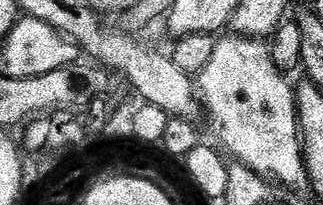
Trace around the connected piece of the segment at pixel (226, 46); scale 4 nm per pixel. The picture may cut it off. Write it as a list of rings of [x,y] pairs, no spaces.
[[[227,37],[217,41],[210,64],[194,78],[198,102],[212,121],[215,141],[247,170],[289,188],[307,187],[293,83],[288,83],[289,79],[275,66],[267,41]]]

